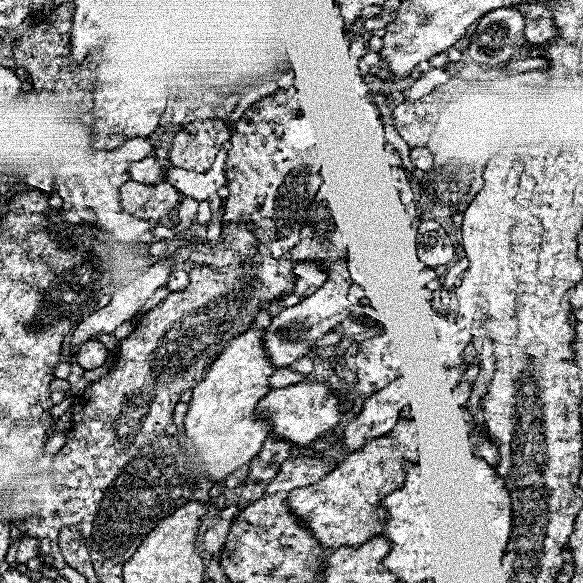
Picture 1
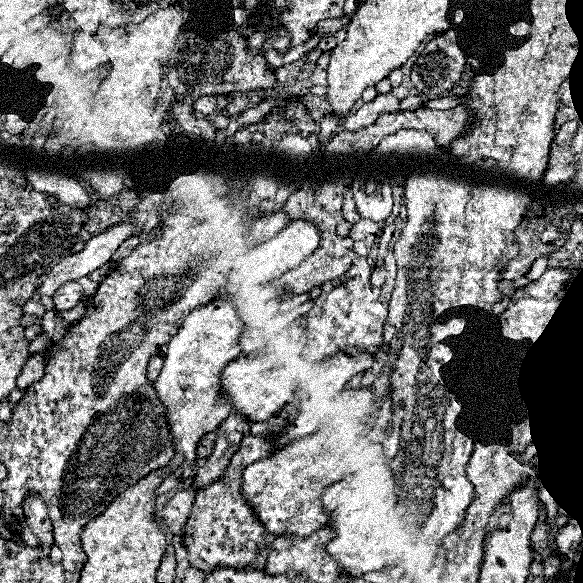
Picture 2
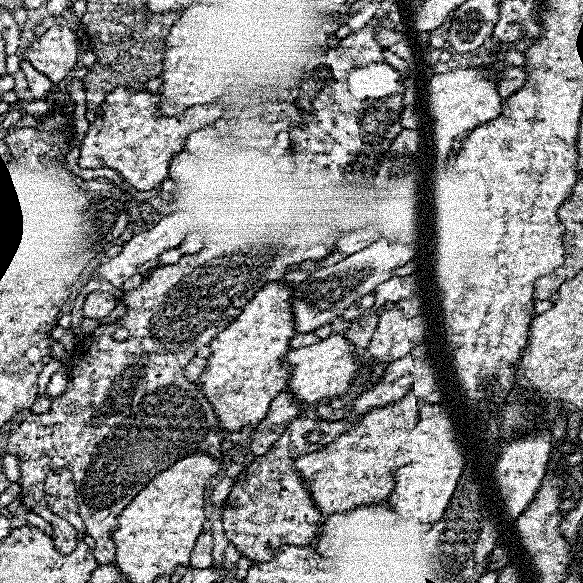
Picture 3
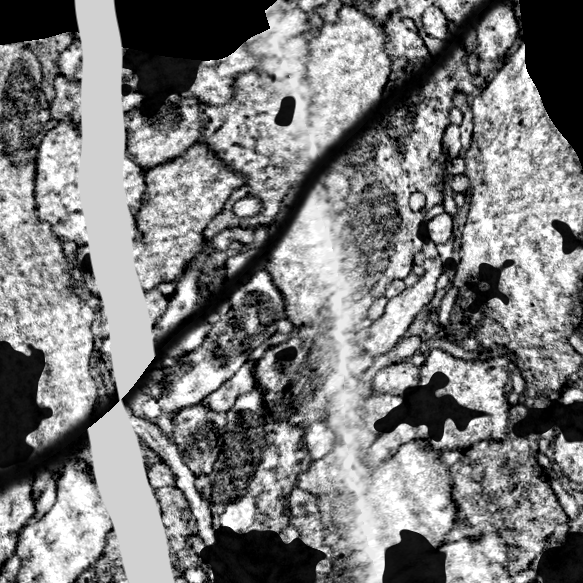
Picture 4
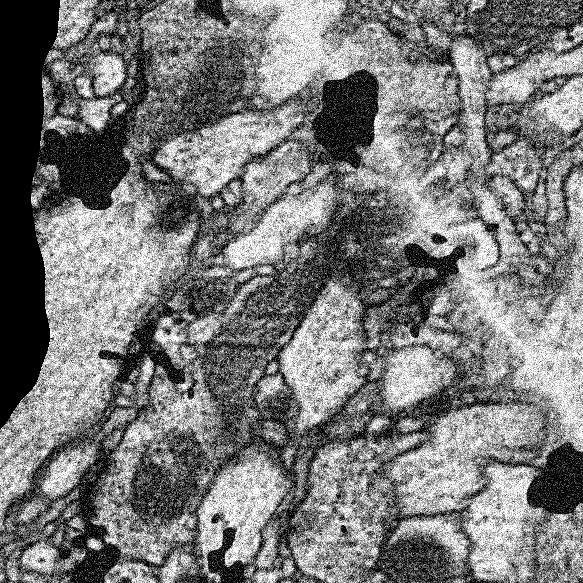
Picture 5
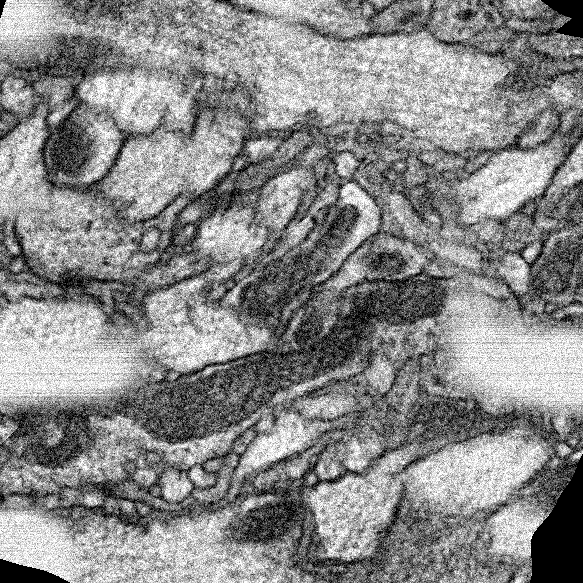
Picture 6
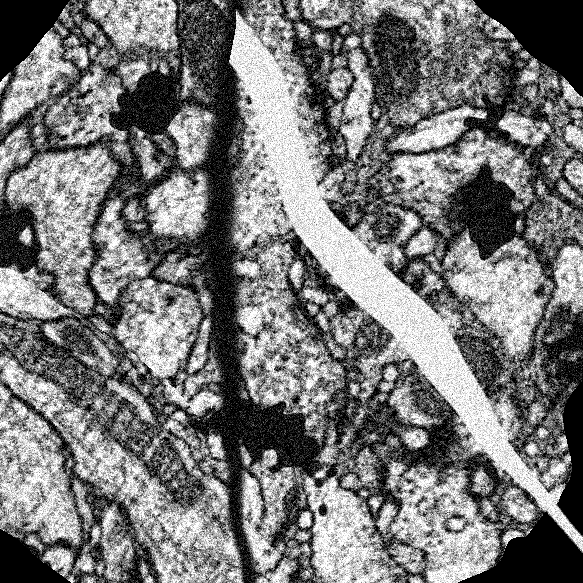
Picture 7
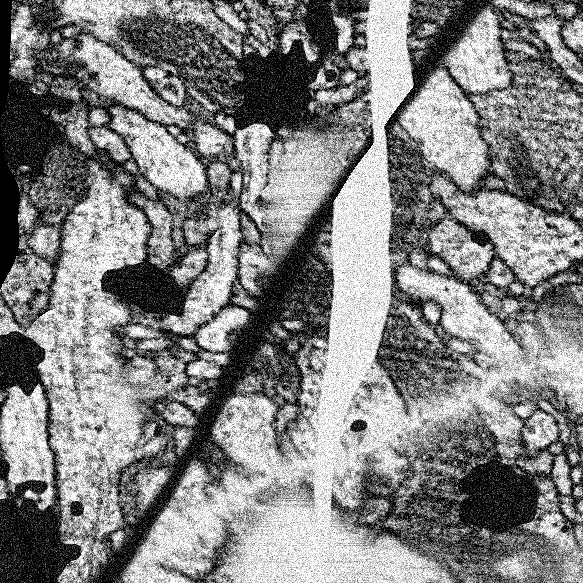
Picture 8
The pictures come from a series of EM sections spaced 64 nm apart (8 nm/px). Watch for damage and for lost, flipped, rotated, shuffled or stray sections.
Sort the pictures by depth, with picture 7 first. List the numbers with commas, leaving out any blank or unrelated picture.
7, 2, 1, 3, 4, 6, 8, 5

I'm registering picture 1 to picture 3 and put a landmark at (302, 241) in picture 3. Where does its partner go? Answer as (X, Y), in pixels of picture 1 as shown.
(275, 279)

